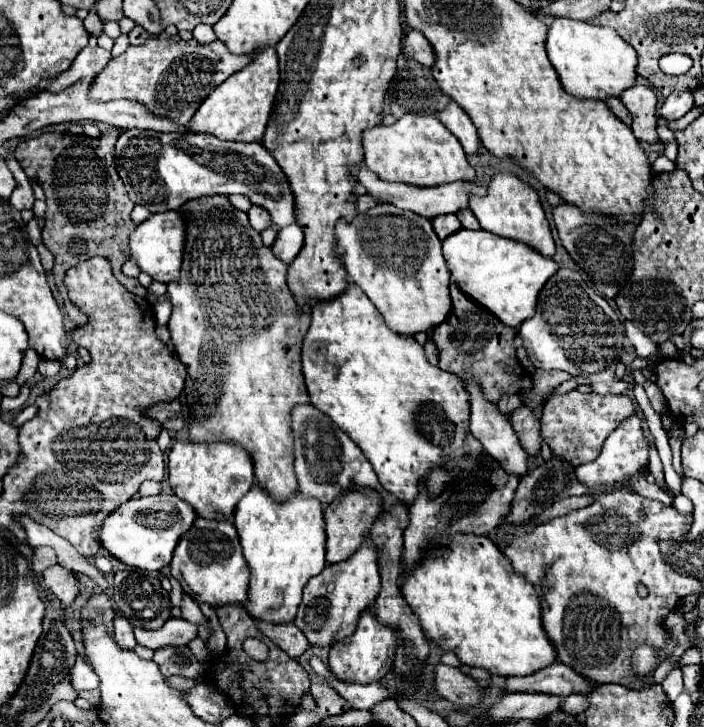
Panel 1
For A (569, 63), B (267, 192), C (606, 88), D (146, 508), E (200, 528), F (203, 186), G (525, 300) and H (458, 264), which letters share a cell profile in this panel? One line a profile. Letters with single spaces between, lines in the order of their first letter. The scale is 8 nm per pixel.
A C
B F
D
E
G H

